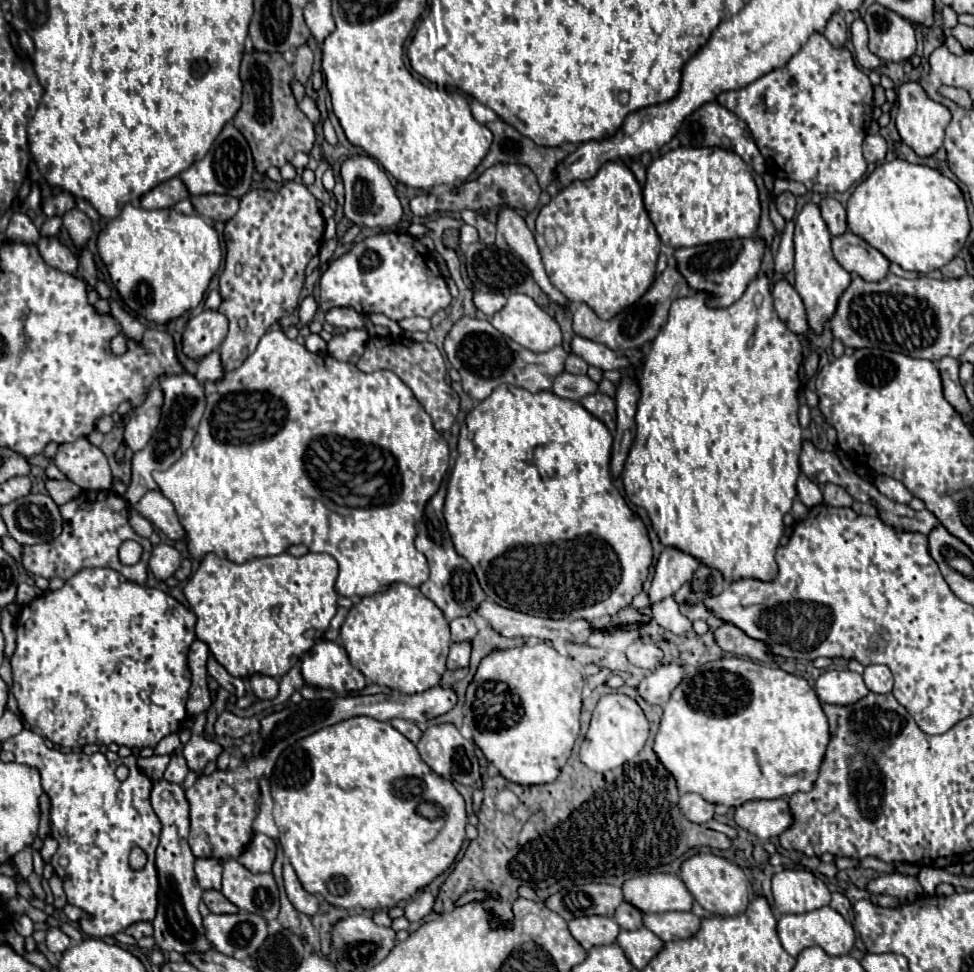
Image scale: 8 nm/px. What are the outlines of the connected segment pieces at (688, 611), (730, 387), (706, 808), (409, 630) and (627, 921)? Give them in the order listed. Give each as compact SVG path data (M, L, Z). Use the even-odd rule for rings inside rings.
M698 603L696 607L692 607L692 605L690 605L690 607L688 607L688 605L682 605L682 613L684 613L686 617L690 617L692 621L694 621L694 619L708 619L708 617L712 615L712 611L710 611L704 603Z
M756 277L746 293L726 309L710 309L704 305L706 295L704 293L692 293L684 299L676 299L670 307L668 323L660 329L660 335L652 341L652 347L644 355L642 363L630 371L630 375L636 379L640 397L638 397L638 409L636 409L636 437L630 447L622 481L628 499L644 507L652 527L666 547L676 547L692 557L696 557L702 565L708 565L722 573L726 583L734 583L740 579L758 579L758 581L772 581L778 575L776 565L776 549L780 543L780 537L784 535L784 515L792 509L794 497L796 497L796 479L800 475L798 455L802 447L802 429L798 425L798 391L802 387L802 379L805 378L805 371L802 367L802 345L798 341L798 335L788 331L784 323L778 319L774 307L772 307L772 295L770 295L770 283L766 277ZM756 293L762 295L762 305L754 305Z
M696 793L682 795L680 801L678 801L678 807L682 809L682 813L688 821L698 823L698 825L708 823L714 817L714 805L700 799L700 795L696 795Z
M392 583L388 589L362 597L340 627L342 645L350 663L360 669L368 683L378 683L400 693L422 693L436 687L446 671L450 629L442 611L406 583Z
M622 903L618 909L616 909L616 923L624 929L624 931L636 931L640 927L644 927L642 923L642 913L632 907L630 903Z

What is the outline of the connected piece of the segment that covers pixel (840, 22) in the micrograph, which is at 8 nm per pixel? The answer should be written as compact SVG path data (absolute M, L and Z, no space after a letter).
M840 13L832 15L832 19L828 21L828 27L824 31L824 37L834 45L834 47L844 47L846 39L848 39L848 27L844 23L844 17Z

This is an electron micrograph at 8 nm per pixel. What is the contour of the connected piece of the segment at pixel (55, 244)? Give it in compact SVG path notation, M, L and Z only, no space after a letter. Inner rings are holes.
M44 237L44 239L40 239L38 241L38 249L40 249L42 259L50 267L56 267L56 269L60 269L64 273L78 273L78 267L80 267L78 257L58 237Z

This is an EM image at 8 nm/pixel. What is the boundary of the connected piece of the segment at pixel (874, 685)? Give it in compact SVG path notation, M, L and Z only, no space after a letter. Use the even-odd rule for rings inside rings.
M868 665L864 671L864 683L872 693L890 693L894 679L886 665Z

